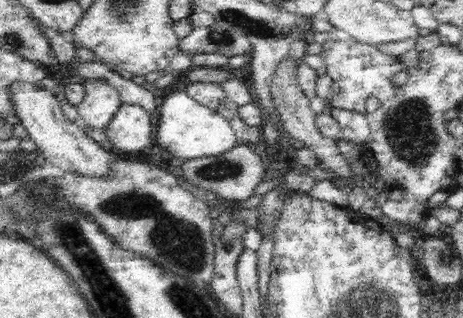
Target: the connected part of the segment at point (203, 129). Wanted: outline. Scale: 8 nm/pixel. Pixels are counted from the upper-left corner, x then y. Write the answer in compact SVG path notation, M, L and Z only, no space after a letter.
M185 91L170 93L158 107L158 114L160 119L154 143L173 157L190 160L220 155L241 142L227 119L216 110L200 105L200 102L194 101Z

